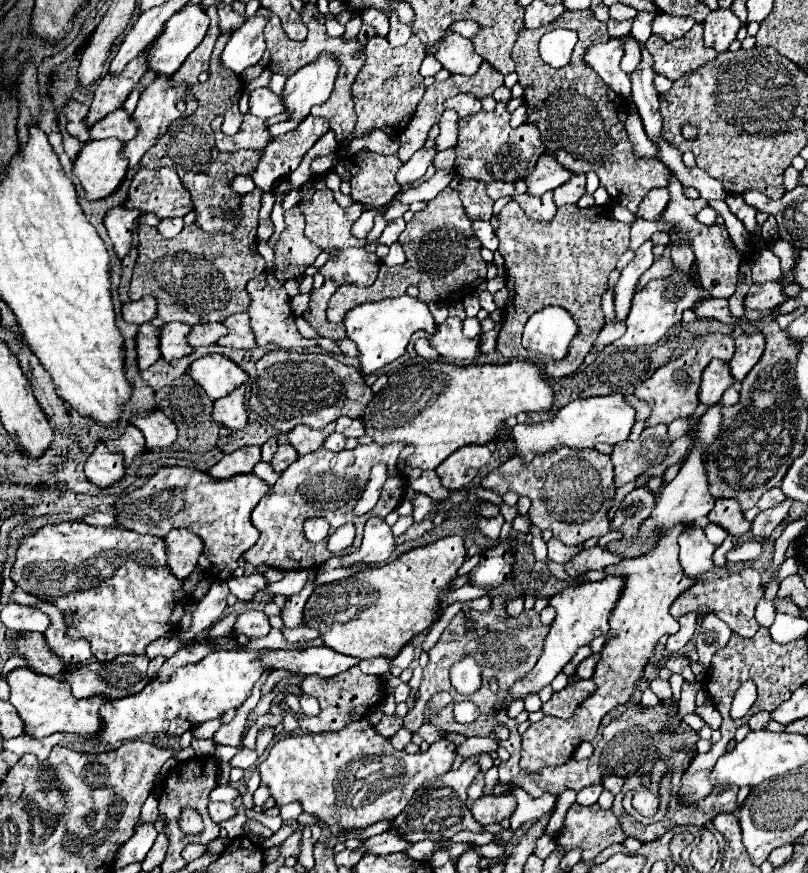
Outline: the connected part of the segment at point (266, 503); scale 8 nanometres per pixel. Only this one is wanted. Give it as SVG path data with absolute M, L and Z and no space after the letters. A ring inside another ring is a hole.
M392 443L392 445L356 445L354 449L344 449L344 451L326 451L318 449L312 451L304 457L298 457L296 463L292 463L276 481L276 489L260 499L260 503L252 511L252 525L260 531L260 539L244 551L244 561L250 565L260 565L266 563L270 567L290 571L290 569L316 569L320 567L326 559L338 557L338 555L348 555L358 549L360 539L362 539L362 527L366 523L366 517L356 517L354 505L366 485L366 479L370 475L370 469L376 463L386 463L388 467L388 481L382 487L380 501L376 507L370 511L370 515L376 517L386 517L390 511L394 511L400 505L400 497L404 495L406 479L396 471L396 461L400 451L404 449L404 443ZM306 517L326 517L330 523L330 535L346 523L352 523L356 527L356 539L354 547L346 547L338 553L330 551L326 547L328 539L322 539L318 543L312 543L304 537L302 523Z

